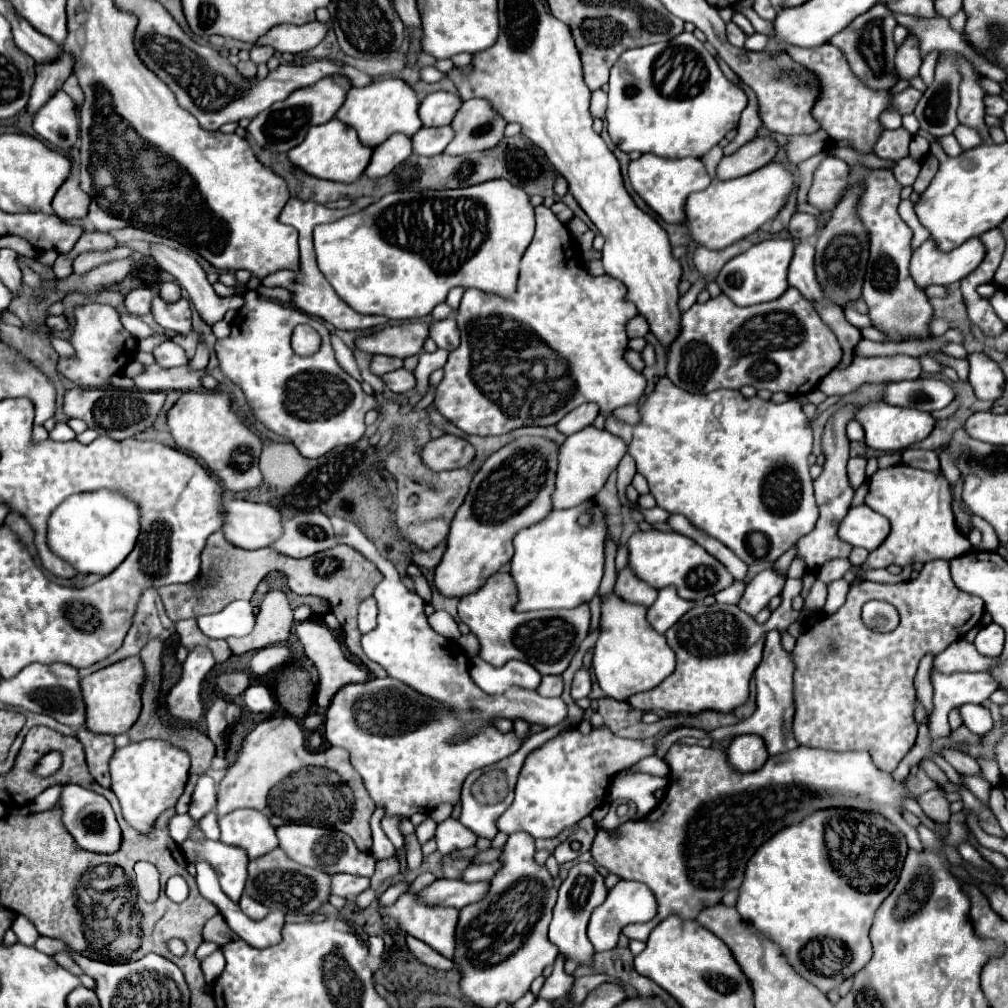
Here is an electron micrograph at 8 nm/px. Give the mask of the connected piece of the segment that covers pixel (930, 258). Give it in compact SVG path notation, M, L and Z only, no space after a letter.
M978 237L962 243L950 253L940 253L932 239L924 241L910 259L910 277L920 289L928 285L950 285L964 279L984 259L984 245Z

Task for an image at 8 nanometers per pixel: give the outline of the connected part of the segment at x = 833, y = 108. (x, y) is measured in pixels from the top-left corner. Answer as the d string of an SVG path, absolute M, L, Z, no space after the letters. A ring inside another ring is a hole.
M824 43L814 49L800 49L792 47L788 49L790 57L810 69L820 87L820 95L812 107L812 117L820 123L820 127L830 135L830 139L838 141L848 141L850 147L858 153L874 153L874 145L878 137L882 135L884 127L880 123L880 115L884 111L896 109L900 115L914 113L914 105L918 105L922 91L908 87L900 93L884 91L884 89L870 89L868 85L862 85L854 73L850 73L850 65L846 65L846 57L842 57L840 49L834 49L834 45Z

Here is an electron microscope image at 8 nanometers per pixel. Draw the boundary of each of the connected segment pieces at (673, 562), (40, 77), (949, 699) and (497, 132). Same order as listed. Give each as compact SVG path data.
M658 529L638 531L630 537L628 549L630 549L630 565L634 573L642 577L642 581L646 581L656 589L674 585L682 599L702 601L704 597L716 595L718 591L734 583L730 571L716 557L712 557L696 541L674 531L658 531Z
M62 53L62 57L54 63L36 65L36 81L26 105L28 115L34 115L50 97L54 97L54 93L62 89L70 73L72 73L72 57L66 53Z
M952 673L952 675L932 675L934 685L934 709L928 719L930 741L948 735L948 713L952 707L964 703L984 703L996 689L998 681L992 673Z
M470 99L462 103L450 127L454 129L454 141L450 141L444 153L466 155L492 149L504 137L506 121L486 99Z

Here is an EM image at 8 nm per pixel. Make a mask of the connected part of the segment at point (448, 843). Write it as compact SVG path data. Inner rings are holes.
M446 819L438 823L436 829L437 851L440 855L448 855L454 849L470 849L478 841L478 835L472 833L470 829L462 827L456 819Z

